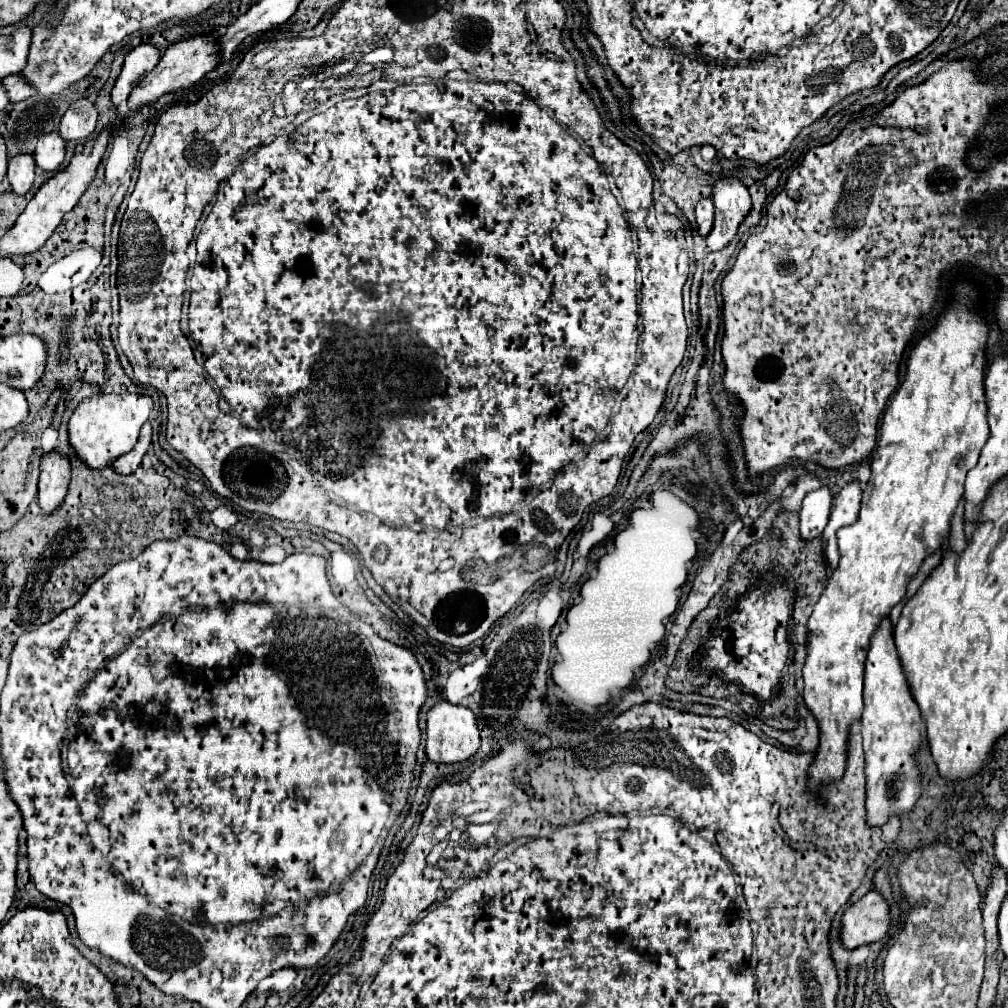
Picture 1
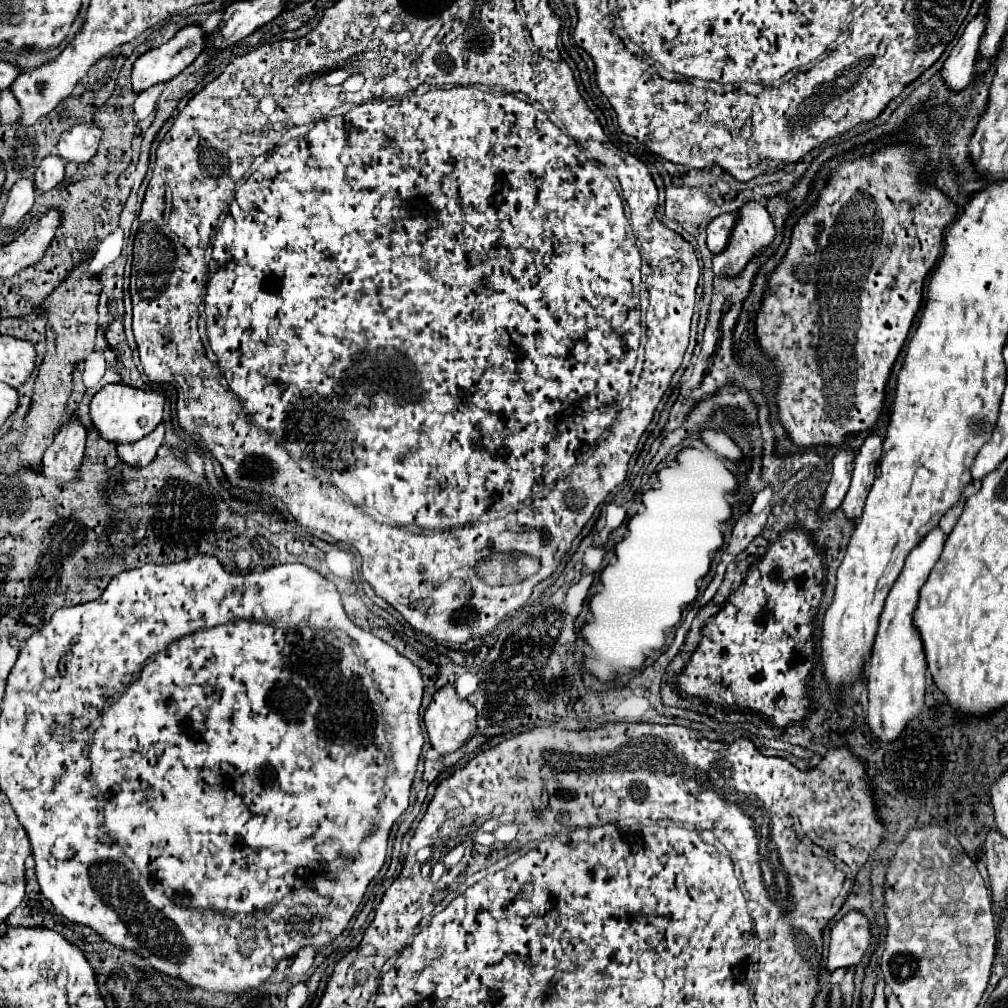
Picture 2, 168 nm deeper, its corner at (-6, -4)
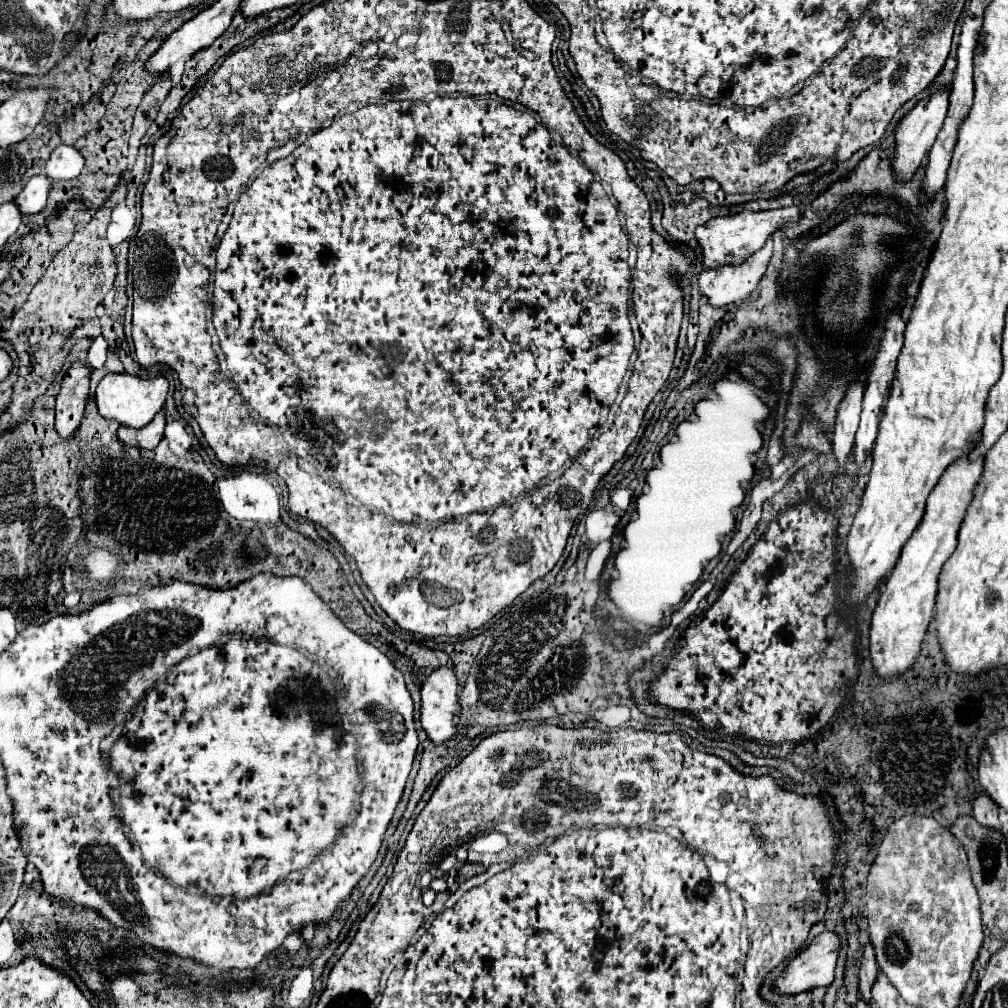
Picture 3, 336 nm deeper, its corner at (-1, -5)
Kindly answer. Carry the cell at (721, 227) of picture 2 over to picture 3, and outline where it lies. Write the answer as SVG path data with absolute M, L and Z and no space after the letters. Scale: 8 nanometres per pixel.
M782 207L774 211L742 211L734 217L716 217L710 219L708 223L700 225L694 235L696 241L702 249L702 267L704 269L716 269L722 265L740 265L748 259L748 255L756 253L758 249L764 247L764 243L786 223L798 223L802 217L800 207Z

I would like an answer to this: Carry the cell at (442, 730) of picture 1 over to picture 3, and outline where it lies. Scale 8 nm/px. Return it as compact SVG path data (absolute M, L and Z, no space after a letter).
M436 667L422 683L420 721L436 745L446 743L456 733L460 715L456 689L458 679L450 667Z

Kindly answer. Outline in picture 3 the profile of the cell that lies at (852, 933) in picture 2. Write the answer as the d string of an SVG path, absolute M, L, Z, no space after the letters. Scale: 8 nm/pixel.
M824 931L812 943L792 957L786 969L772 981L778 995L796 995L816 987L828 987L834 981L840 941L834 933Z

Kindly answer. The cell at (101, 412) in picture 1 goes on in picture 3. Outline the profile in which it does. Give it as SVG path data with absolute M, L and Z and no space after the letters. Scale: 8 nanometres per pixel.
M108 373L96 387L96 403L98 411L104 419L116 419L120 425L128 427L144 427L148 425L154 415L164 407L168 395L168 379L154 377L154 379L140 379L130 373Z

